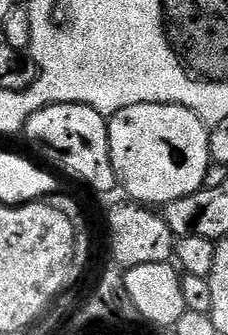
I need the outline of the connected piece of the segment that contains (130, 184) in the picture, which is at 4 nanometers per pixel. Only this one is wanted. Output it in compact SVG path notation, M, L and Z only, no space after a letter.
M169 103L130 105L108 119L110 161L114 165L117 184L133 203L153 209L163 208L204 186L204 178L210 166L208 151L209 128L190 109Z

